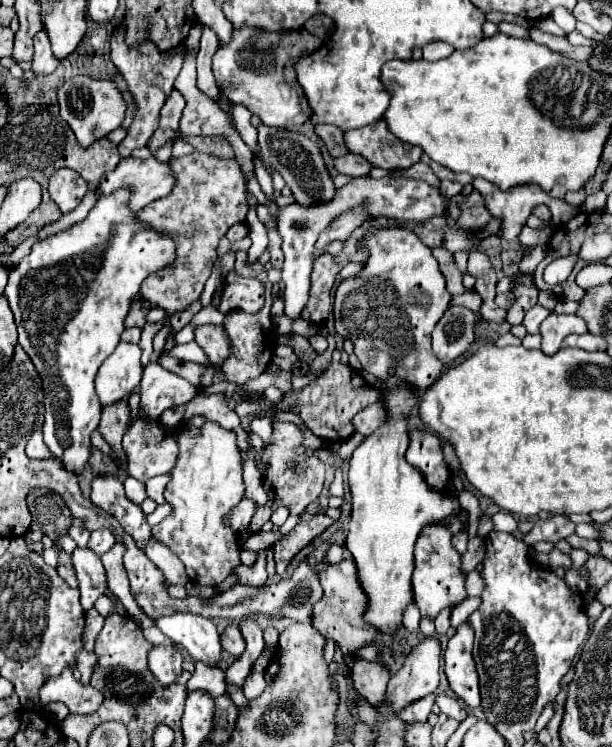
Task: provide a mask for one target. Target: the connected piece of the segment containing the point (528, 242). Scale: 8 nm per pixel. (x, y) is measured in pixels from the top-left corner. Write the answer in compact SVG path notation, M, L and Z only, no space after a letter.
M524 224L518 238L520 238L522 246L536 246L536 244L546 244L550 240L550 236L552 236L552 228L550 230L534 230L528 224Z

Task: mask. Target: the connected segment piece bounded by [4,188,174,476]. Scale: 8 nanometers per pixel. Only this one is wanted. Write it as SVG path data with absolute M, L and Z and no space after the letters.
M126 188L100 196L82 222L36 242L32 252L10 270L10 280L4 292L18 326L18 342L42 376L46 394L46 414L42 424L44 444L74 476L80 476L90 462L90 434L100 422L102 404L94 392L96 372L118 346L124 330L124 318L130 310L130 300L140 294L142 280L174 262L174 240L166 234L144 228L144 224L138 222L138 216L130 212L128 198L130 190Z

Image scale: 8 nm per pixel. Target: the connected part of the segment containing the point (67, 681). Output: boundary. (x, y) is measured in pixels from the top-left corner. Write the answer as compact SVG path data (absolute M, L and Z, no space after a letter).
M66 668L66 672L54 680L46 680L40 692L40 702L62 702L69 708L70 714L77 715L92 714L102 700L104 698L96 688L82 684L82 680L74 674L74 668Z

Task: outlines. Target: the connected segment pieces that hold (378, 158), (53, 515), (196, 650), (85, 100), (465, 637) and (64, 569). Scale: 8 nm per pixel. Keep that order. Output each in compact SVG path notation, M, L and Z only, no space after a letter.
M378 120L364 128L346 130L344 142L348 152L360 154L372 166L384 168L388 172L396 168L410 168L422 156L420 146L404 144L396 136L392 136L384 120Z
M34 490L28 496L28 504L32 512L30 530L42 530L56 542L56 538L66 534L72 526L72 514L58 494L48 490Z
M174 612L170 616L158 616L154 626L158 626L178 648L184 648L194 660L208 664L218 664L222 660L220 634L210 618Z
M74 76L66 80L58 90L58 106L62 120L68 122L68 126L84 148L104 138L108 132L116 130L122 124L126 112L126 102L118 92L116 84L112 80L94 80L90 76Z
M470 624L458 626L456 634L450 638L444 656L444 672L448 676L450 688L462 698L470 708L480 706L480 690L478 690L478 674L472 658L472 628Z
M60 550L60 558L58 558L56 570L58 570L58 574L60 574L70 586L78 588L78 580L76 580L76 572L74 572L74 568L72 568L72 560L70 560L70 556L68 556L64 550Z

